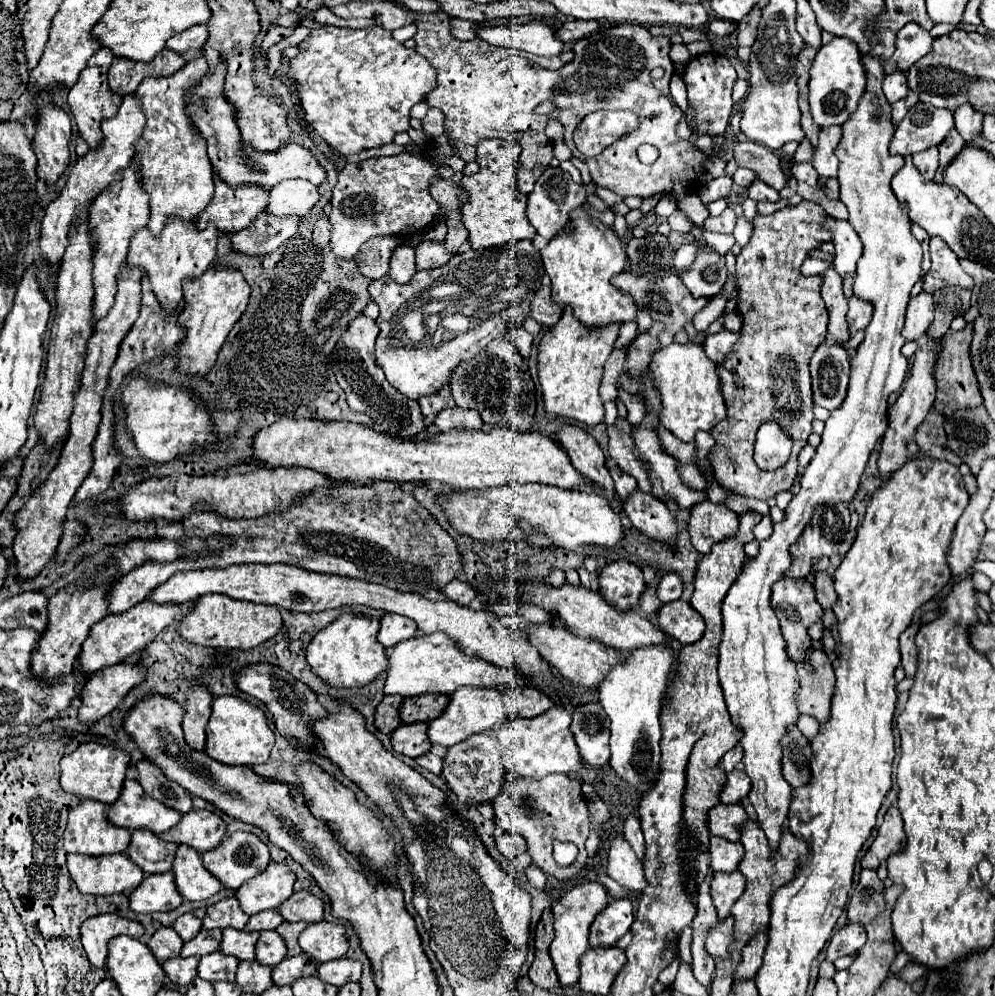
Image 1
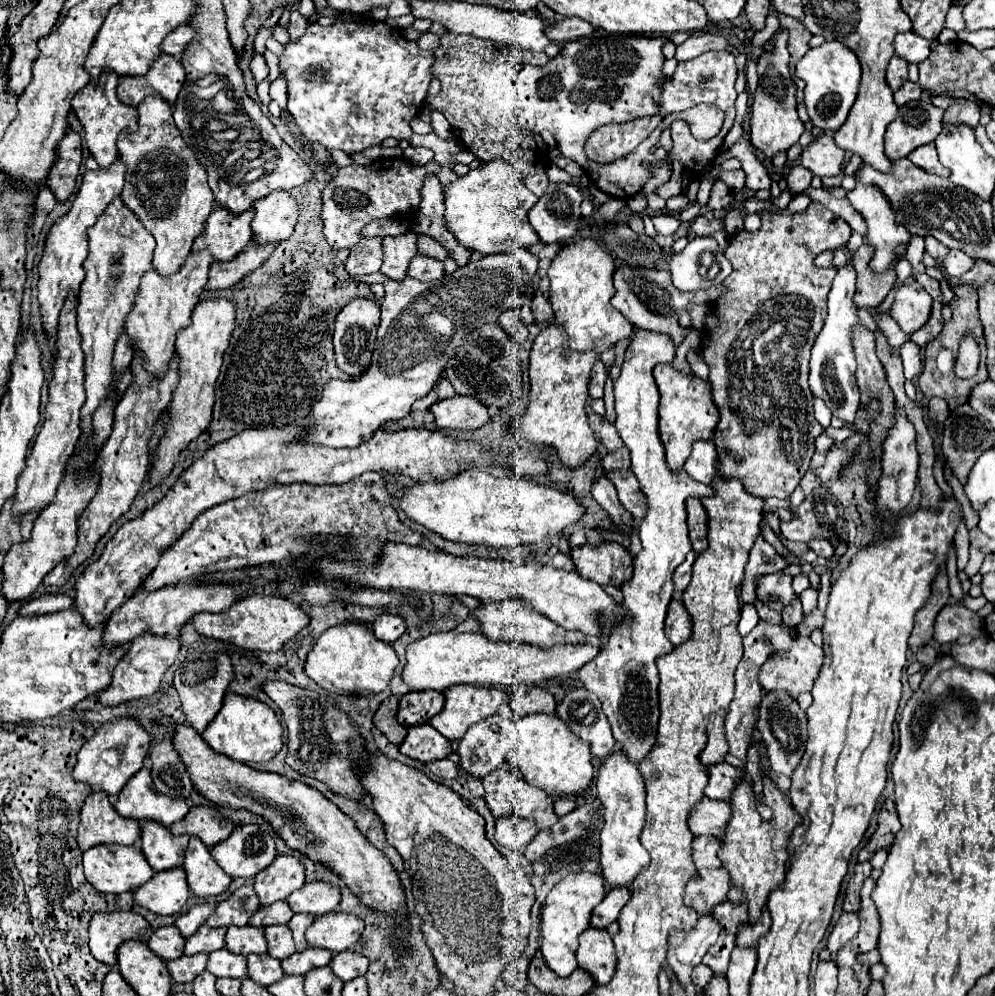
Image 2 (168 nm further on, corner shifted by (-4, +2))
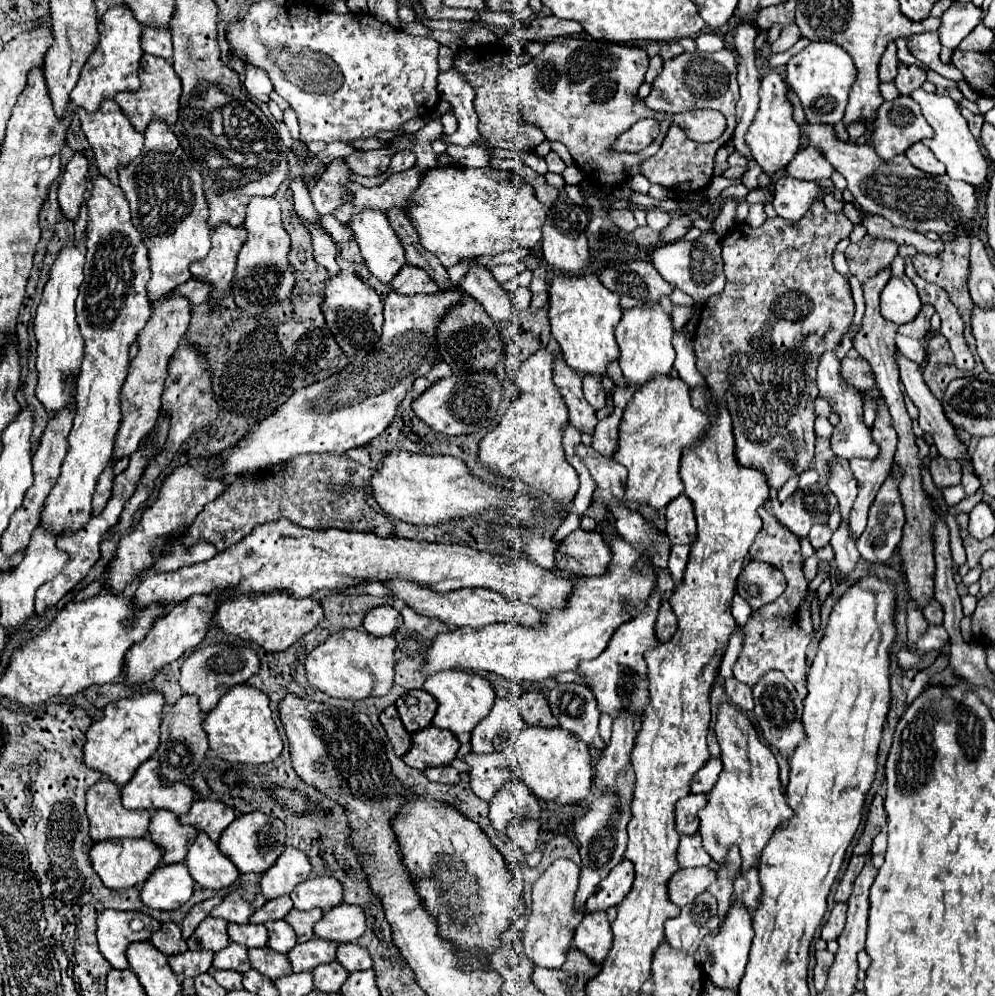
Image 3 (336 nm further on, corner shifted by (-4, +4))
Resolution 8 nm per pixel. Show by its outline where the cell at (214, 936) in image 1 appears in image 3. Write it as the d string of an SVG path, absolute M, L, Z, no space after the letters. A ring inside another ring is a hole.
M209 916L199 924L199 928L193 932L187 944L189 944L189 950L213 950L213 952L223 950L229 944L227 920Z

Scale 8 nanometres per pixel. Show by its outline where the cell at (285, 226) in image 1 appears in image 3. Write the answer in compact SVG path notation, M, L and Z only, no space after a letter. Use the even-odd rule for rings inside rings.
M191 278L191 280L187 280L183 286L177 286L175 292L181 294L181 296L185 296L185 298L189 300L189 304L195 306L195 304L207 302L207 298L209 298L209 294L211 294L211 286L207 286L207 284L201 282L201 280Z

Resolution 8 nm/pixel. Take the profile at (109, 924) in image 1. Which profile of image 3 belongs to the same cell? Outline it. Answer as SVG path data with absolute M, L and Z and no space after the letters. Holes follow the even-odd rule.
M105 910L97 918L97 940L99 950L107 958L113 968L129 968L125 950L129 944L139 940L149 940L155 932L155 920L143 912L119 912L119 910ZM133 920L141 920L145 924L143 930L135 932L131 928Z

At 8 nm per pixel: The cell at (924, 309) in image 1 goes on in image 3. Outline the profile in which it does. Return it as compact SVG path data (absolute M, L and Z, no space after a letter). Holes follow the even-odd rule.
M891 276L887 286L881 294L881 312L883 318L895 322L895 324L907 324L911 322L921 310L921 300L917 296L917 290L913 282L905 276Z

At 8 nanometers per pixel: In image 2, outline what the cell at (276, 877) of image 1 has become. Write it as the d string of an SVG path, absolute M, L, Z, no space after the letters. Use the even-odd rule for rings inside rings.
M277 856L275 862L255 876L255 894L261 906L285 900L291 892L305 884L305 868L293 856Z

